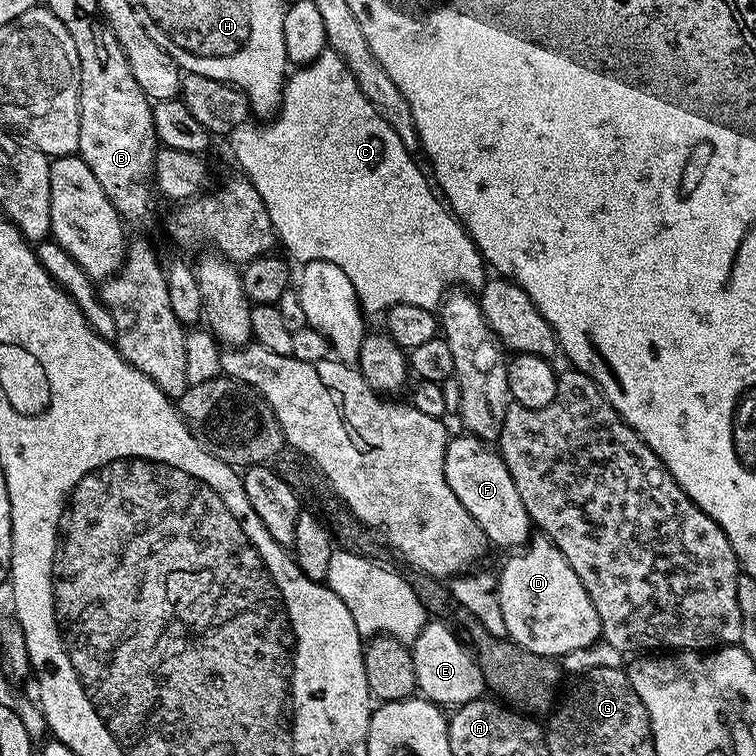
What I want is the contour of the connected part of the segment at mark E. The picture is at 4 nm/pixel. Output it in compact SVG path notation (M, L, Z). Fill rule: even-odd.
M444 622L425 623L422 631L416 635L416 639L411 641L410 649L414 672L417 674L419 695L441 706L447 704L459 706L468 704L471 700L481 699L485 695L486 685L482 670L476 665L475 655L465 647L461 637L451 627L449 628L444 625Z

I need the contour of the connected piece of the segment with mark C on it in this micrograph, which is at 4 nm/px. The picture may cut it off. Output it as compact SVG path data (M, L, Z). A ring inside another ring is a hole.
M331 50L324 51L313 64L305 64L297 67L287 77L284 86L284 95L280 102L278 115L265 128L259 128L253 122L246 122L233 130L230 143L232 143L232 156L240 163L243 175L258 190L258 198L262 198L262 206L266 206L266 214L272 223L272 229L276 231L277 241L289 252L287 255L293 261L301 260L304 266L312 266L315 260L321 260L321 265L331 266L339 270L354 286L357 296L360 298L363 311L371 314L383 313L395 304L409 304L410 306L422 306L433 310L439 309L445 299L447 290L451 284L461 284L464 290L479 290L486 283L486 265L484 257L476 249L476 243L464 231L463 224L452 215L447 203L438 195L437 189L430 183L429 177L412 161L413 153L404 145L402 138L386 126L386 118L382 118L370 106L366 94L358 90L358 82L354 82L354 74L350 74L344 67L342 58Z

